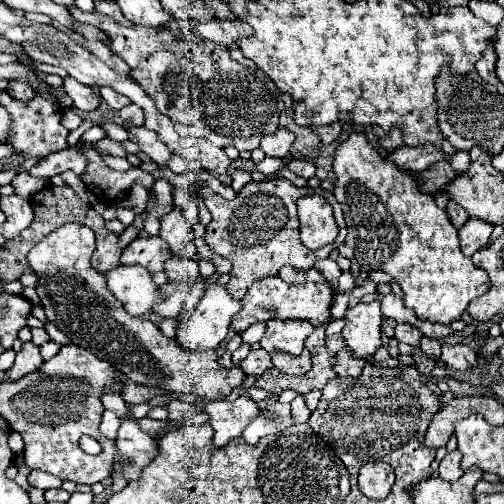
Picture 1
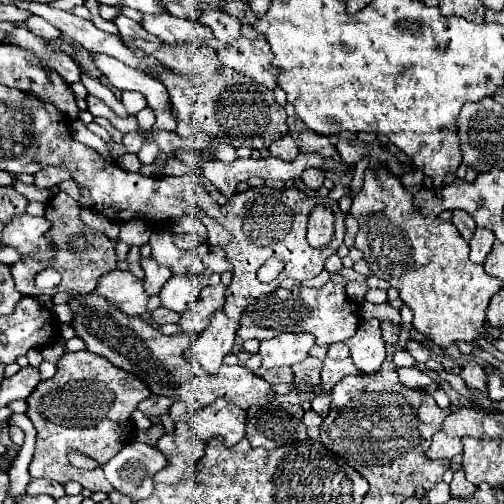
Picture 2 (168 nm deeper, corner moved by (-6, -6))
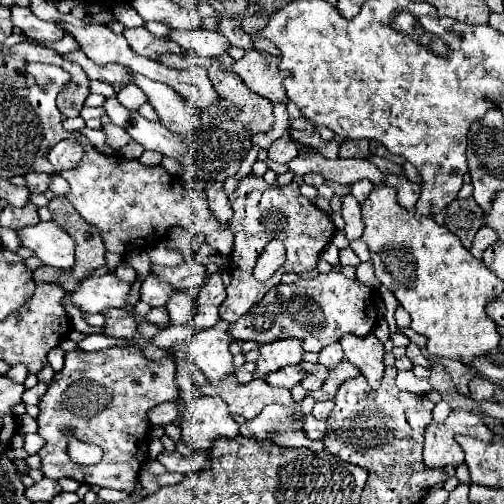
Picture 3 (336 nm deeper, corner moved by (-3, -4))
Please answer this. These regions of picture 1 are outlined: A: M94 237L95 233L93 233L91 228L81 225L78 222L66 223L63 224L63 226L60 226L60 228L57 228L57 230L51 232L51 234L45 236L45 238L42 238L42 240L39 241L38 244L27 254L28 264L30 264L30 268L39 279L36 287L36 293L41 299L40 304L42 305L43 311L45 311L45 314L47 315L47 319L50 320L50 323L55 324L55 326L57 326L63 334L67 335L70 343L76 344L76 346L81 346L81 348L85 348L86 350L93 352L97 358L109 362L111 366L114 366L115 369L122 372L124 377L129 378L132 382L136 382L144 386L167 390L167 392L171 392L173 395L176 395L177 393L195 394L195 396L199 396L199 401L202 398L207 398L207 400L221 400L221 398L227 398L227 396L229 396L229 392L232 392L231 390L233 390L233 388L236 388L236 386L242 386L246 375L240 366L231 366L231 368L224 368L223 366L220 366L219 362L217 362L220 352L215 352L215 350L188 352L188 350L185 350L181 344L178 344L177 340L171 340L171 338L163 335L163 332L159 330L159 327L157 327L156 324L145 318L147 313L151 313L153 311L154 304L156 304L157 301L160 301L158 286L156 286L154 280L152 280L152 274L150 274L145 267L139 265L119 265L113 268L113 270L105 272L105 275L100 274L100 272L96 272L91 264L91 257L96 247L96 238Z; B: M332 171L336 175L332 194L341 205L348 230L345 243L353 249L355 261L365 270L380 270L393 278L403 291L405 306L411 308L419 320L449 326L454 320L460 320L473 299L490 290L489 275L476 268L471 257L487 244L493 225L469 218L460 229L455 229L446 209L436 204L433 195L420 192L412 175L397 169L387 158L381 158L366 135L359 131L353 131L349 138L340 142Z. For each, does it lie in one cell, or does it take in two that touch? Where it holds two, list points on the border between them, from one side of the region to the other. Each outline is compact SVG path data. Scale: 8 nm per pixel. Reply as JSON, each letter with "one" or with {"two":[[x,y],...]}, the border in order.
{"A":{"two":[[104,275],[108,289],[122,307],[132,315],[144,317]]},"B":{"two":[[458,229],[459,249],[463,254],[470,257]]}}

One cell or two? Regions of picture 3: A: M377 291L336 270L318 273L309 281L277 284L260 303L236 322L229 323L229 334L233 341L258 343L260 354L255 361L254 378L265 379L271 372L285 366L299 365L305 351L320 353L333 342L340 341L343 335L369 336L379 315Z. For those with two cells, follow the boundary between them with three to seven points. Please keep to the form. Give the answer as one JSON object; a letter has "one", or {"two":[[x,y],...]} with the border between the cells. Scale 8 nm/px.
{"A":{"two":[[259,346],[276,339],[292,337],[300,342],[301,348],[304,351]]}}

